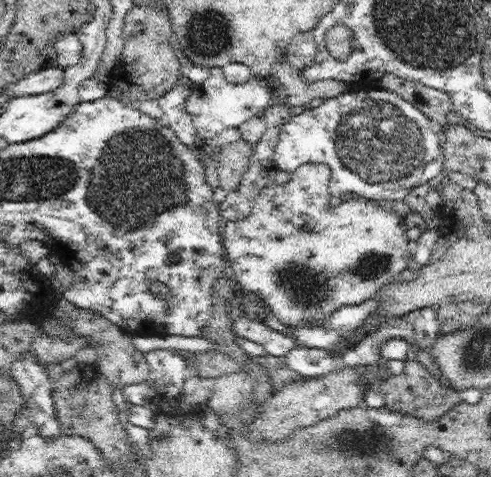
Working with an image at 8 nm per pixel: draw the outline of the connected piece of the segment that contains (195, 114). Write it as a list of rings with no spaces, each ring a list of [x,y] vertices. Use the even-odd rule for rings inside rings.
[[[211,67],[208,78],[202,84],[193,84],[186,102],[186,111],[192,117],[198,138],[216,139],[222,130],[230,127],[238,128],[252,116],[261,114],[262,111],[270,107],[273,90],[268,86],[269,83],[264,76],[255,75],[243,83],[231,83],[226,80],[220,67]]]

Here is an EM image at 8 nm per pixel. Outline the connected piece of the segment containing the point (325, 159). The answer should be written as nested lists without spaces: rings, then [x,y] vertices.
[[[354,87],[336,98],[325,100],[318,107],[291,117],[288,123],[281,126],[273,158],[279,170],[291,173],[302,164],[328,164],[331,168],[328,190],[333,204],[337,204],[339,198],[348,192],[373,201],[391,203],[402,200],[412,188],[440,174],[445,161],[439,134],[432,120],[424,116],[418,107],[389,90],[375,88],[366,92],[357,91]]]

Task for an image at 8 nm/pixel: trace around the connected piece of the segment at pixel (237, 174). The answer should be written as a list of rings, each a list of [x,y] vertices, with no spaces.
[[[242,139],[218,148],[214,159],[219,186],[228,192],[237,189],[252,154],[252,144]]]

